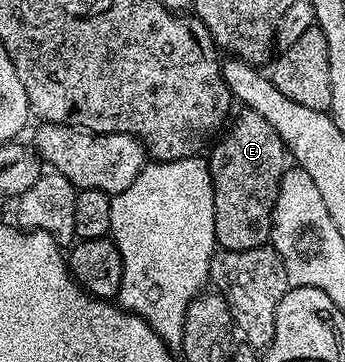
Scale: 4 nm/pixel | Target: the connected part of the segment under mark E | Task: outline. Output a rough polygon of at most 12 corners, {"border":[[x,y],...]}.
{"border":[[242,108],[207,157],[217,244],[268,242],[287,169],[279,133]]}

